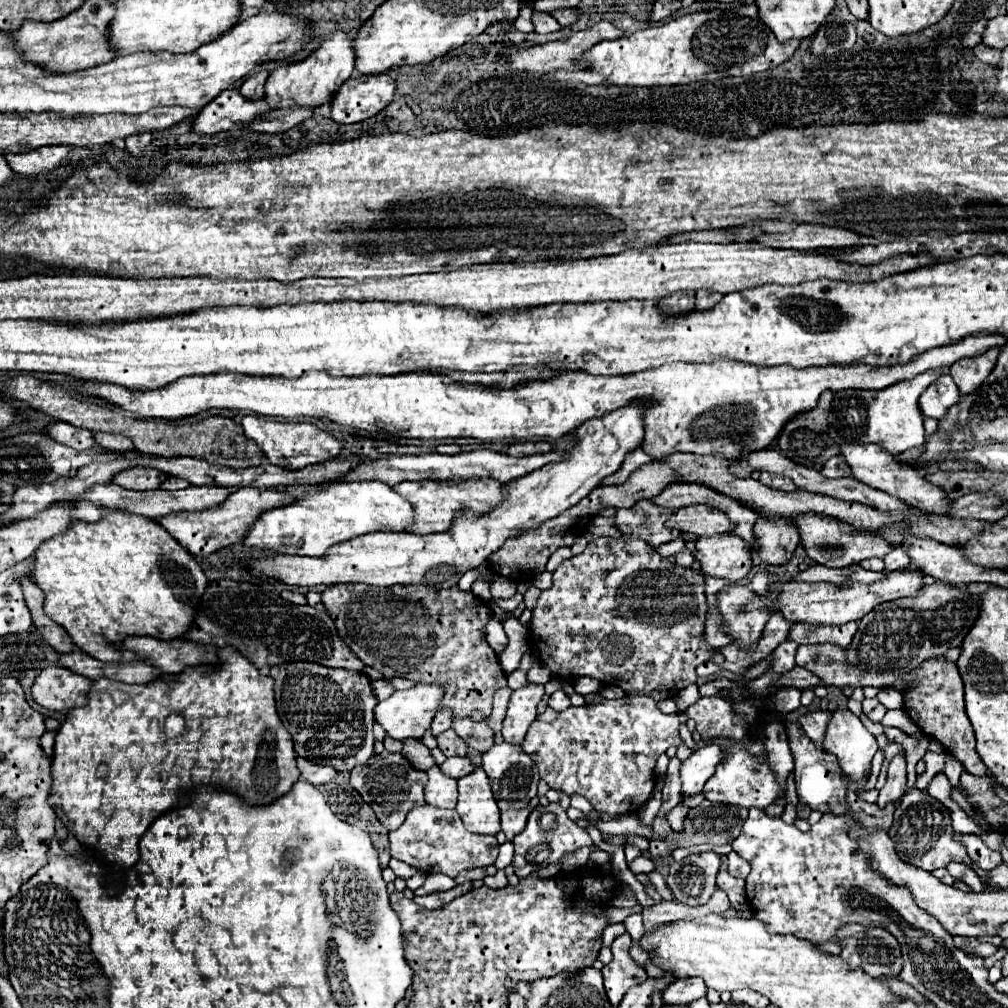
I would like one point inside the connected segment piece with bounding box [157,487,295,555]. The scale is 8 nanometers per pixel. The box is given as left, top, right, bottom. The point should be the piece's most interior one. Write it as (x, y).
(200, 533)

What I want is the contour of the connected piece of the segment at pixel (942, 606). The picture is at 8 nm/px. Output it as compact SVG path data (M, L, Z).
M935 581L933 585L925 585L915 597L901 597L895 601L887 601L875 607L871 613L867 613L859 621L859 629L845 651L847 665L859 667L863 671L887 671L895 675L905 675L907 671L919 667L923 661L935 659L951 647L959 647L977 615L979 615L979 595L971 597L965 593L963 587L951 587L949 583Z

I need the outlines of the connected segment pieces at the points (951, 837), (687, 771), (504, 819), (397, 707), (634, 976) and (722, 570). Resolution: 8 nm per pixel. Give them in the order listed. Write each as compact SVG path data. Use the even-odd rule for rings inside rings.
M917 787L907 789L903 799L899 801L889 835L893 839L897 855L919 869L933 871L939 867L947 867L951 861L969 863L965 845L955 839L955 829L951 825L951 811L941 801L927 795L925 791L919 791Z
M705 745L705 749L695 751L683 761L680 768L681 795L689 797L701 793L707 779L715 773L721 757L723 751L717 745Z
M534 797L524 809L507 809L507 811L501 811L501 829L503 833L507 835L507 841L511 841L517 833L521 833L525 829L525 821L529 817L529 811L532 811L531 805L537 806L539 804L539 798Z
M417 683L409 689L395 691L389 699L377 703L375 719L387 731L387 735L393 739L399 739L399 741L409 739L409 737L421 739L423 733L431 727L431 719L435 717L435 711L441 709L441 699L443 699L443 687Z
M629 933L617 937L611 945L611 951L613 951L613 961L609 965L605 965L601 969L603 973L603 981L605 981L605 991L607 991L607 997L611 1001L613 1007L619 1005L619 1001L623 999L623 995L643 983L647 979L647 973L643 967L639 967L631 955L629 955L629 947L631 947L631 937Z
M713 535L697 539L695 557L705 575L725 577L733 583L747 577L751 569L751 547L739 535Z

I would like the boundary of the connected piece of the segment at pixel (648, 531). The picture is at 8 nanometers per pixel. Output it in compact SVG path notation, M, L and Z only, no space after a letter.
M639 501L629 509L617 509L615 527L623 533L623 539L639 537L647 541L653 549L677 537L675 529L665 527L667 507L657 507L651 501Z

